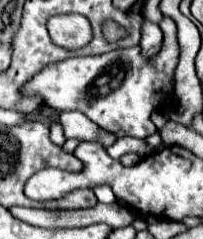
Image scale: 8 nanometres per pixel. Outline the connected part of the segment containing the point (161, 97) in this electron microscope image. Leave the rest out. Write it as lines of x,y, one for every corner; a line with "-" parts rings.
162,18
160,30
164,34
162,48
152,58
142,56
140,46
118,48
100,56
68,58
54,66
46,66
24,86
22,92
40,94
44,98
44,104
60,112
80,110
106,132
114,134
116,124
126,136
148,138
156,132
150,116
160,108
170,108
174,102
172,80
178,64
176,26
170,18

